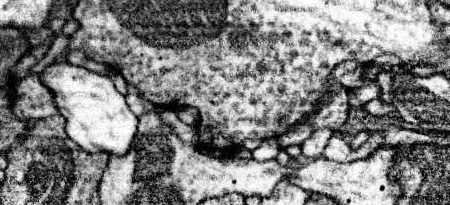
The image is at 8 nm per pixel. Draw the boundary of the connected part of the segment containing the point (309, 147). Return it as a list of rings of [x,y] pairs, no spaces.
[[[317,129],[317,131],[313,131],[311,137],[301,145],[303,157],[307,157],[307,159],[319,157],[323,153],[323,149],[325,149],[325,145],[327,145],[331,135],[333,135],[331,129]]]

